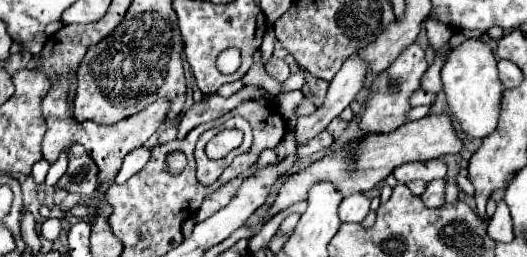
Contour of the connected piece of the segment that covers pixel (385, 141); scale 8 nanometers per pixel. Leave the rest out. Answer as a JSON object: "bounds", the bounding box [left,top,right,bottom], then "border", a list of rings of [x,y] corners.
{"bounds":[269,115,463,215],"border":[[[429,115],[425,119],[419,121],[411,121],[403,127],[399,127],[397,131],[389,133],[389,135],[369,135],[363,139],[363,143],[357,145],[359,155],[355,155],[353,163],[355,167],[351,167],[351,163],[343,161],[343,151],[335,151],[333,155],[323,157],[321,161],[313,163],[311,167],[289,175],[287,181],[281,185],[279,195],[273,203],[273,207],[269,209],[271,215],[287,211],[291,205],[295,205],[297,201],[305,201],[307,199],[307,191],[313,183],[317,181],[331,181],[339,191],[343,191],[343,195],[353,195],[353,193],[365,193],[369,189],[373,189],[377,183],[385,181],[395,167],[403,165],[403,163],[411,163],[411,161],[429,161],[429,159],[441,159],[445,155],[459,155],[463,151],[463,141],[457,137],[451,117],[449,115]]]}

